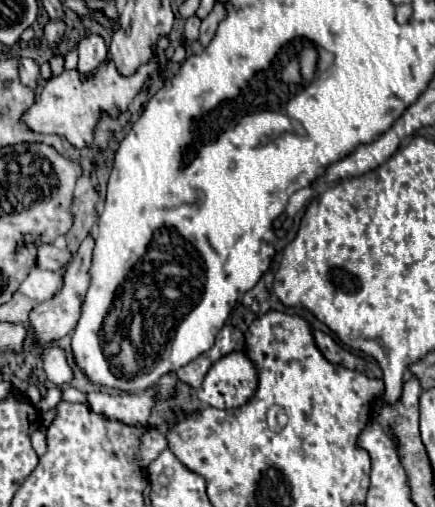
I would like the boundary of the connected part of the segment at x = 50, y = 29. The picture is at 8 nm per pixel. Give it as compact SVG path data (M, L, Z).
M49 22L49 24L45 26L45 40L49 42L49 48L51 48L51 50L57 48L57 44L59 44L61 38L63 38L63 34L65 34L65 24L63 24L63 22Z

